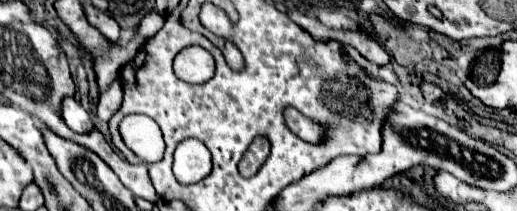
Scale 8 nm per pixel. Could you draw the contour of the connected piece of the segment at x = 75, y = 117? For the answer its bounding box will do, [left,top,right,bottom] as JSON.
[62,98,94,134]

